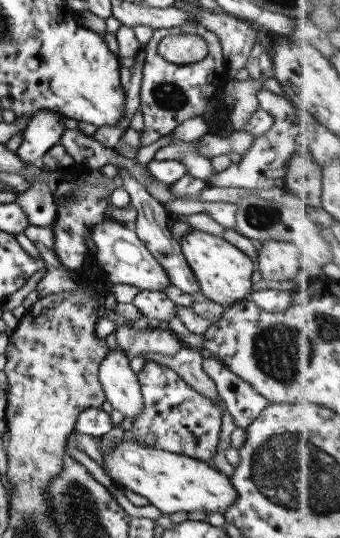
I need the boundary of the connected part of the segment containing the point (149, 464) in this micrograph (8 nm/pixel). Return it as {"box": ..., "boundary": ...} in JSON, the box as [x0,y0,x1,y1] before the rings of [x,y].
{"box":[103,437,237,515],"boundary":[[[131,437],[115,441],[109,452],[103,452],[104,471],[121,489],[147,498],[165,515],[176,512],[205,511],[208,514],[222,513],[236,501],[237,493],[230,477],[221,474],[212,463],[204,463],[184,455],[168,453],[156,447],[148,447]]]}

